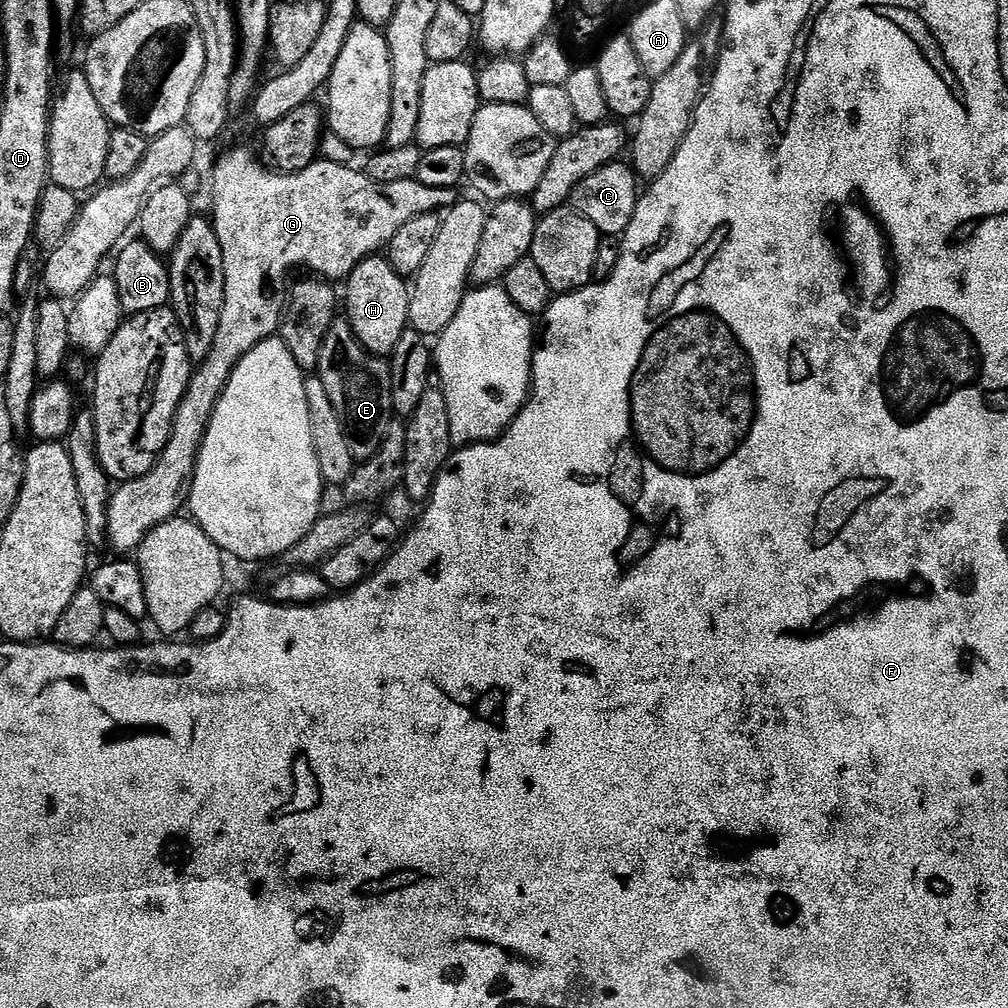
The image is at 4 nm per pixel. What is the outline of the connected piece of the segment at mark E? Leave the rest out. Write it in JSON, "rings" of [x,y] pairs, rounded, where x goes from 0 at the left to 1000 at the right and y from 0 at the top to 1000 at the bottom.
{"rings":[[[334,315],[329,320],[319,339],[315,371],[319,375],[319,383],[323,383],[323,391],[327,391],[327,399],[331,399],[331,407],[335,407],[335,419],[339,419],[347,450],[351,450],[355,458],[365,456],[373,449],[391,420],[388,366],[384,356],[369,352],[354,339],[344,316]]]}

